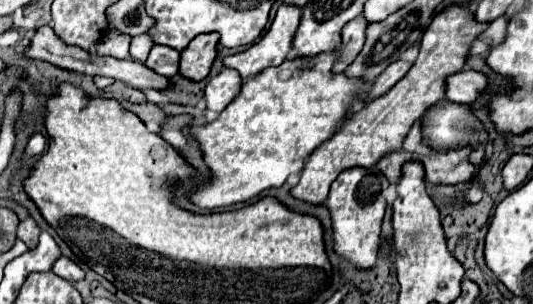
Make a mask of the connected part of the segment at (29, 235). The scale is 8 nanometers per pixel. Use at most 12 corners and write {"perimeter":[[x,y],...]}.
{"perimeter":[[33,217],[21,221],[19,237],[29,249],[37,247],[39,229]]}

